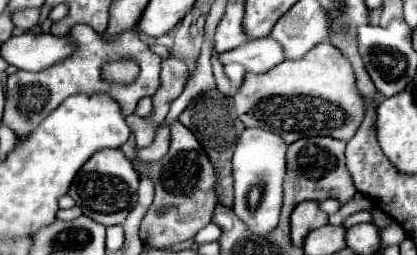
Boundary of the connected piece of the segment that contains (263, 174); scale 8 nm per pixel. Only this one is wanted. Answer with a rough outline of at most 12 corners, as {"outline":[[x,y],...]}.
{"outline":[[244,129],[234,213],[256,235],[278,227],[286,143]]}

